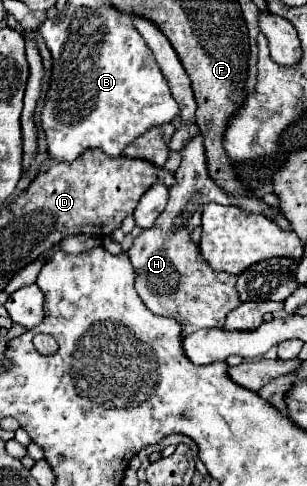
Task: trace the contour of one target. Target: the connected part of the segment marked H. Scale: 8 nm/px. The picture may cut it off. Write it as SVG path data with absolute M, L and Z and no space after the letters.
M195 133L181 149L181 165L175 171L177 183L169 189L169 203L157 217L151 229L135 237L129 257L135 267L135 289L143 303L157 315L171 317L183 325L183 333L195 333L203 327L223 327L225 315L235 309L239 293L235 289L235 275L213 271L199 253L199 247L189 241L189 231L201 225L201 213L207 203L219 199L223 205L237 205L244 211L260 213L273 219L274 210L262 199L227 197L219 185L207 175L205 147L201 133Z

